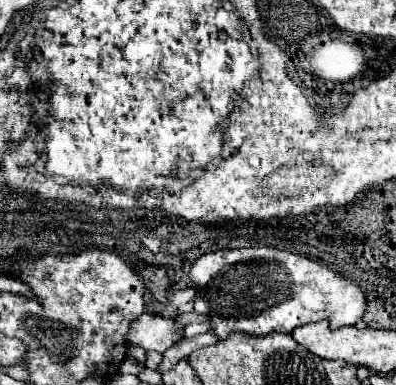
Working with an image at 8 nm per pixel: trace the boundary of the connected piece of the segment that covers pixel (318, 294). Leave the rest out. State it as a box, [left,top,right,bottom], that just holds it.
[189,246,365,340]

